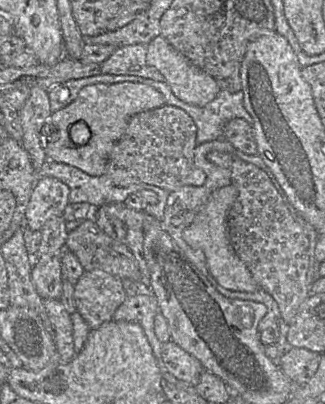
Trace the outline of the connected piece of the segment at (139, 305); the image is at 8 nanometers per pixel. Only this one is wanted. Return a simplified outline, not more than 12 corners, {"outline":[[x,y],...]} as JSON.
{"outline":[[151,290],[127,296],[112,320],[141,325],[163,374],[162,343],[154,331],[159,312]]}

